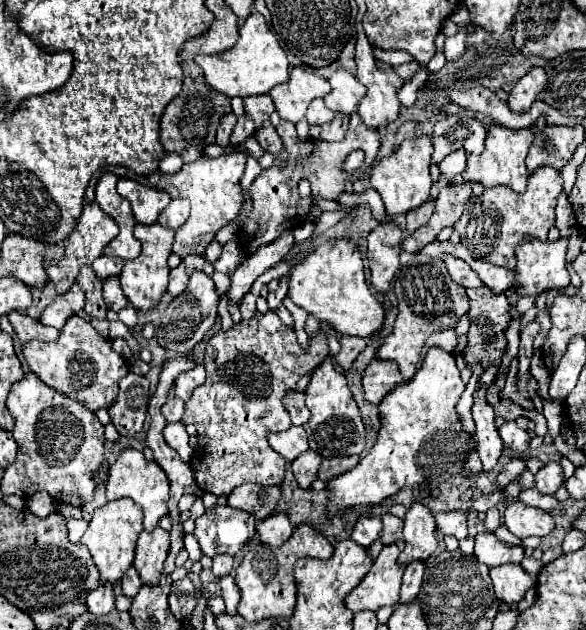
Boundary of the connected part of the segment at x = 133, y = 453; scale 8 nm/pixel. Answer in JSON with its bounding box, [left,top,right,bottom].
[107,448,169,530]

